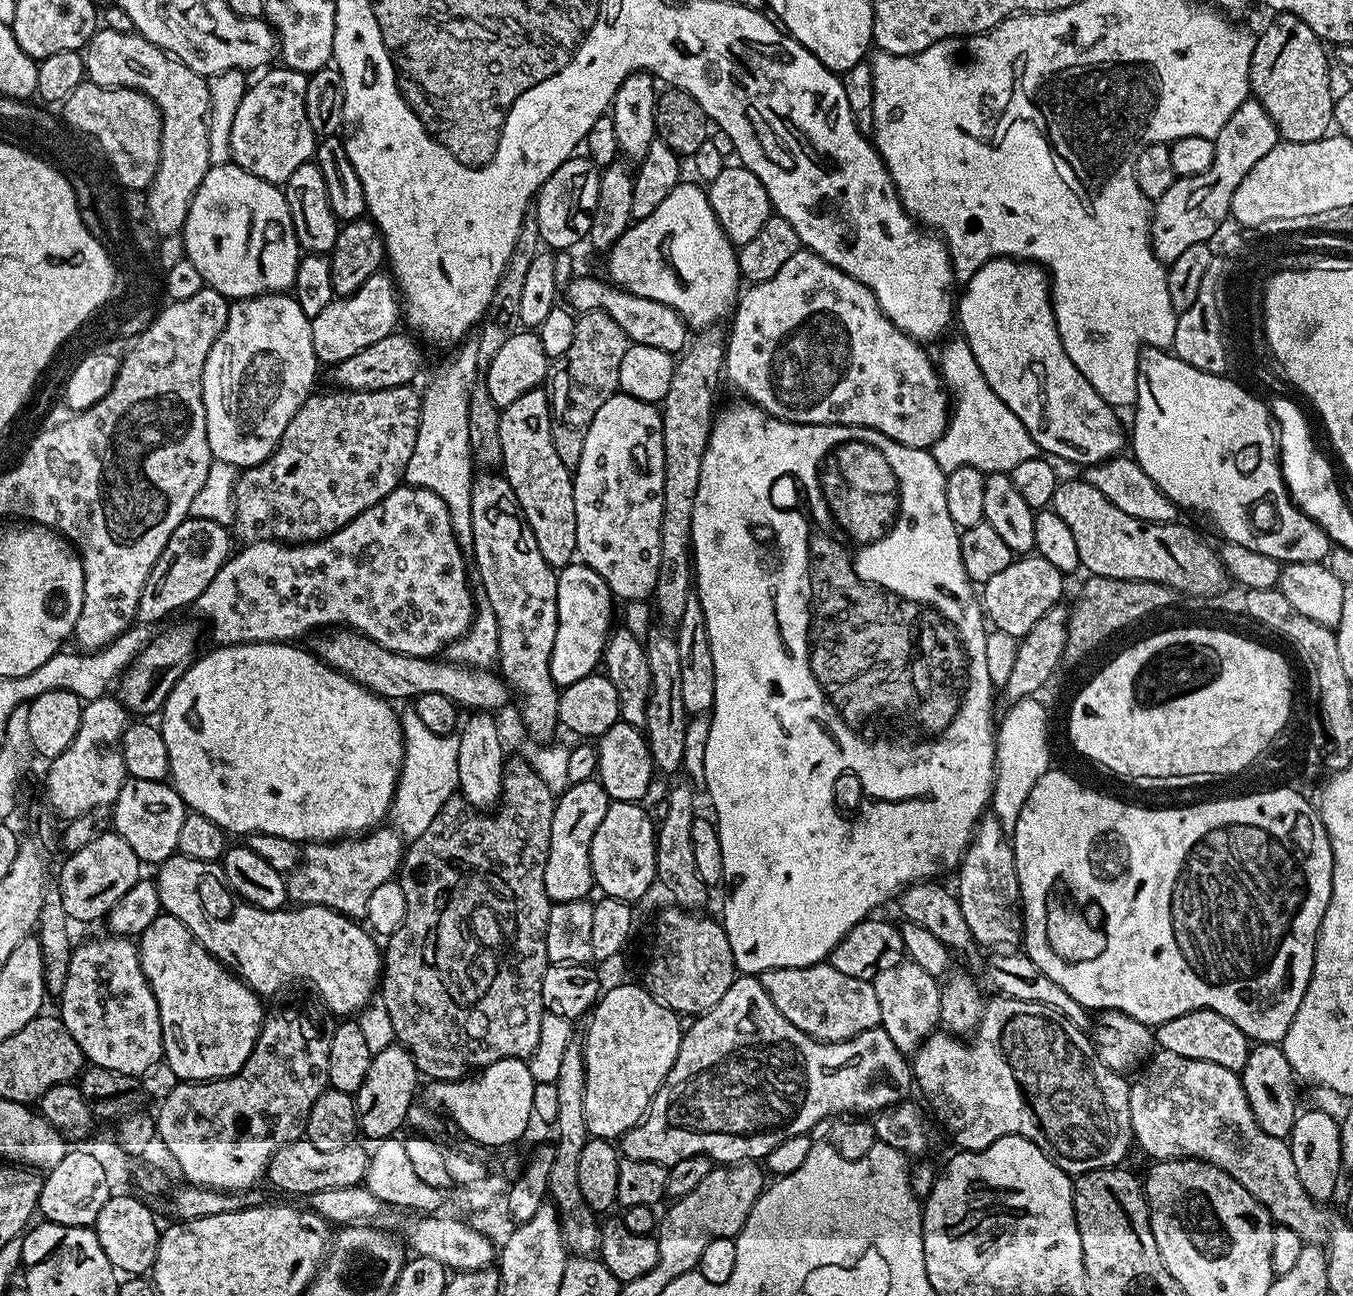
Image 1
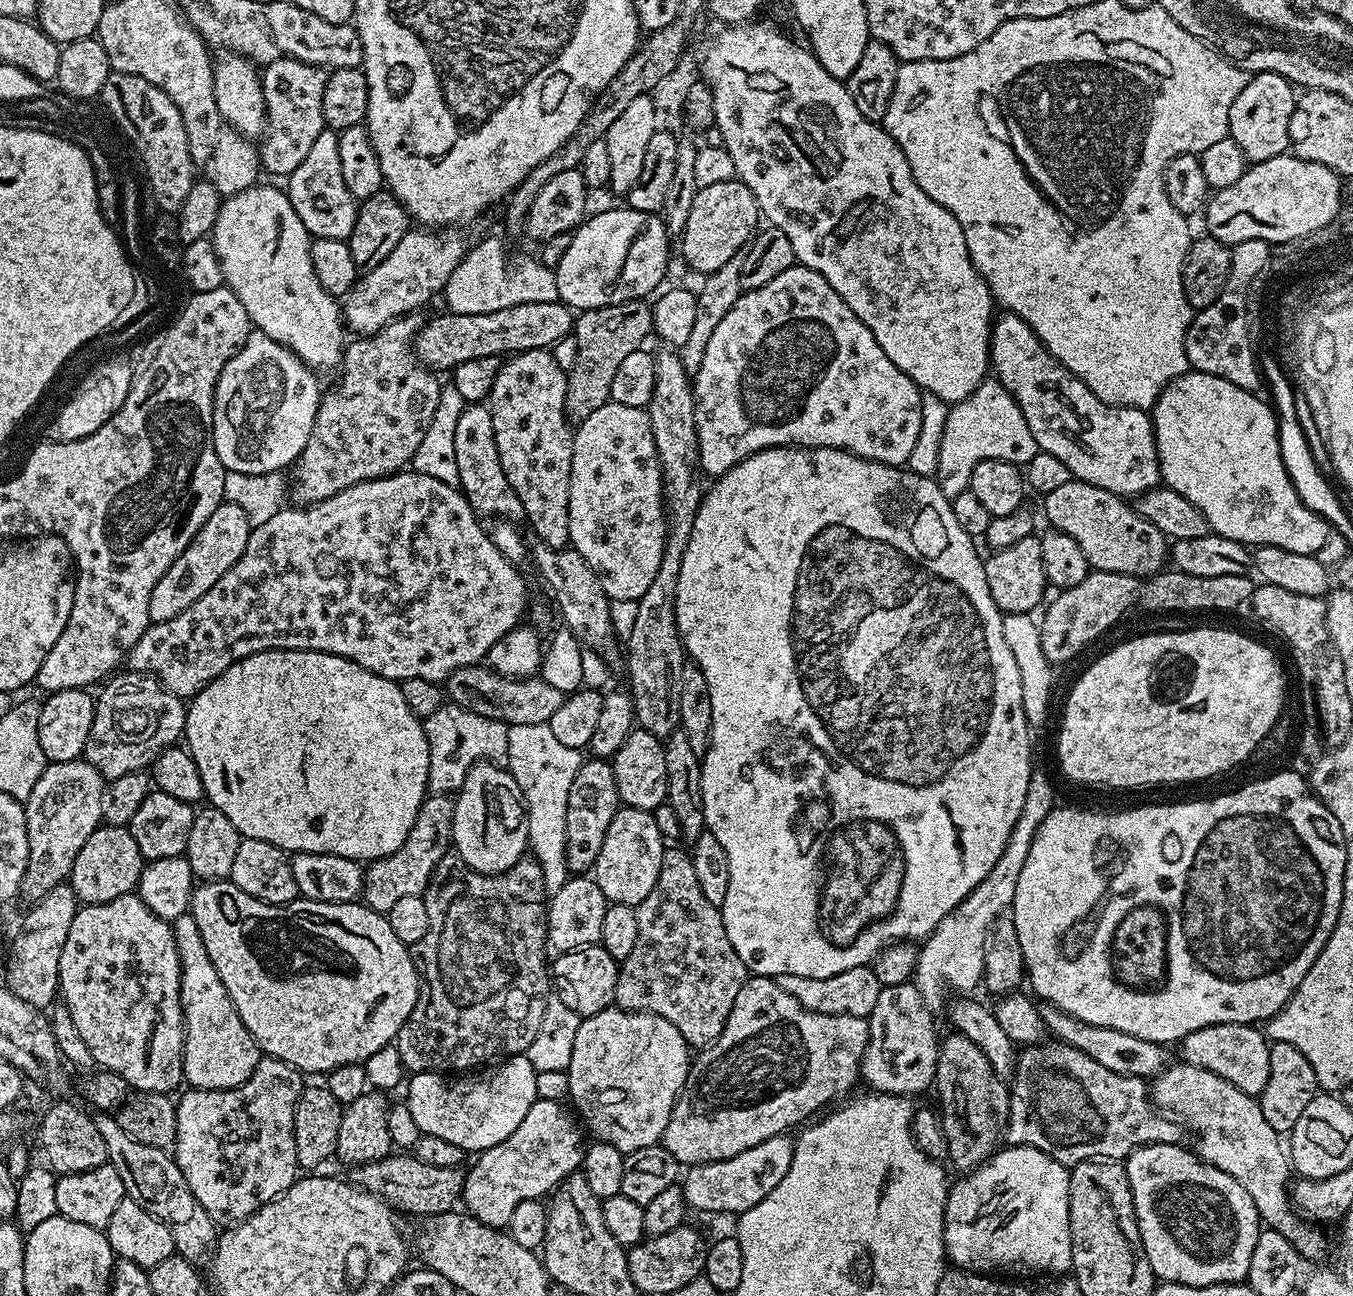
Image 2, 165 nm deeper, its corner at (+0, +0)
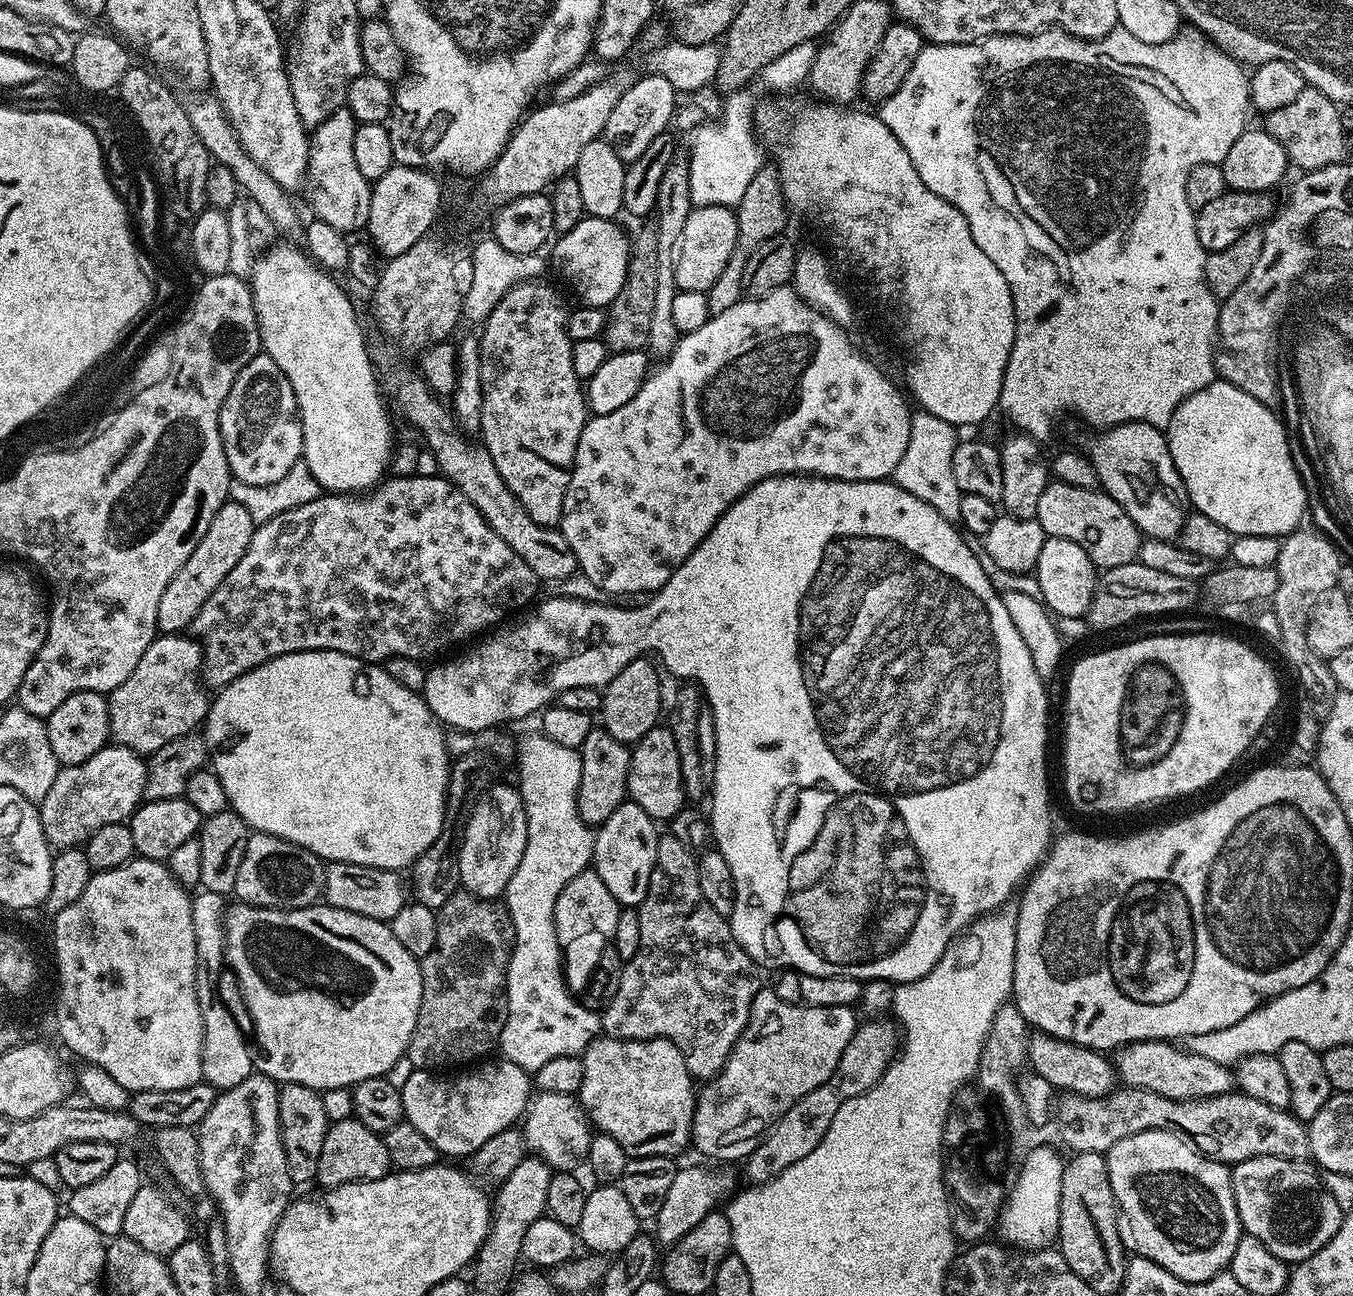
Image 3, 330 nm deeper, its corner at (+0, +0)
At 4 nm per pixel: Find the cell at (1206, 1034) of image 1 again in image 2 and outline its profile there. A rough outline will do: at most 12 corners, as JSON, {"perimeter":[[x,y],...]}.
{"perimeter":[[1215,1024],[1179,1041],[1179,1059],[1259,1098],[1270,1041],[1250,1024]]}

